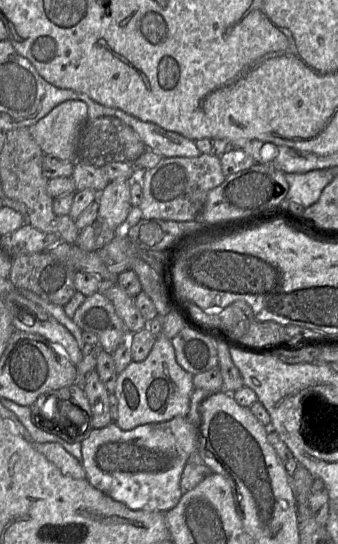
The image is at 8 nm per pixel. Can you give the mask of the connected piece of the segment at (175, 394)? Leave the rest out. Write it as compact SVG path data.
M161 331L148 356L140 362L131 361L118 374L114 390L118 401L115 423L122 430L132 430L139 425L186 417L194 389L193 375L177 363L171 339Z

